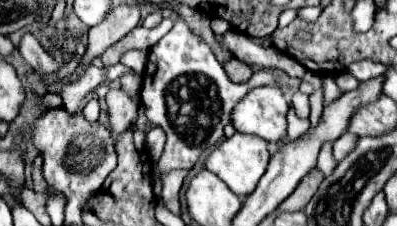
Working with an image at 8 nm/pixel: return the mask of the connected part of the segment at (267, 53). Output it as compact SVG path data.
M229 30L221 34L221 42L229 48L229 52L249 66L265 66L265 68L281 68L293 78L303 78L305 68L293 60L293 56L285 56L285 52L277 52L277 48L263 48L241 34L237 30Z

